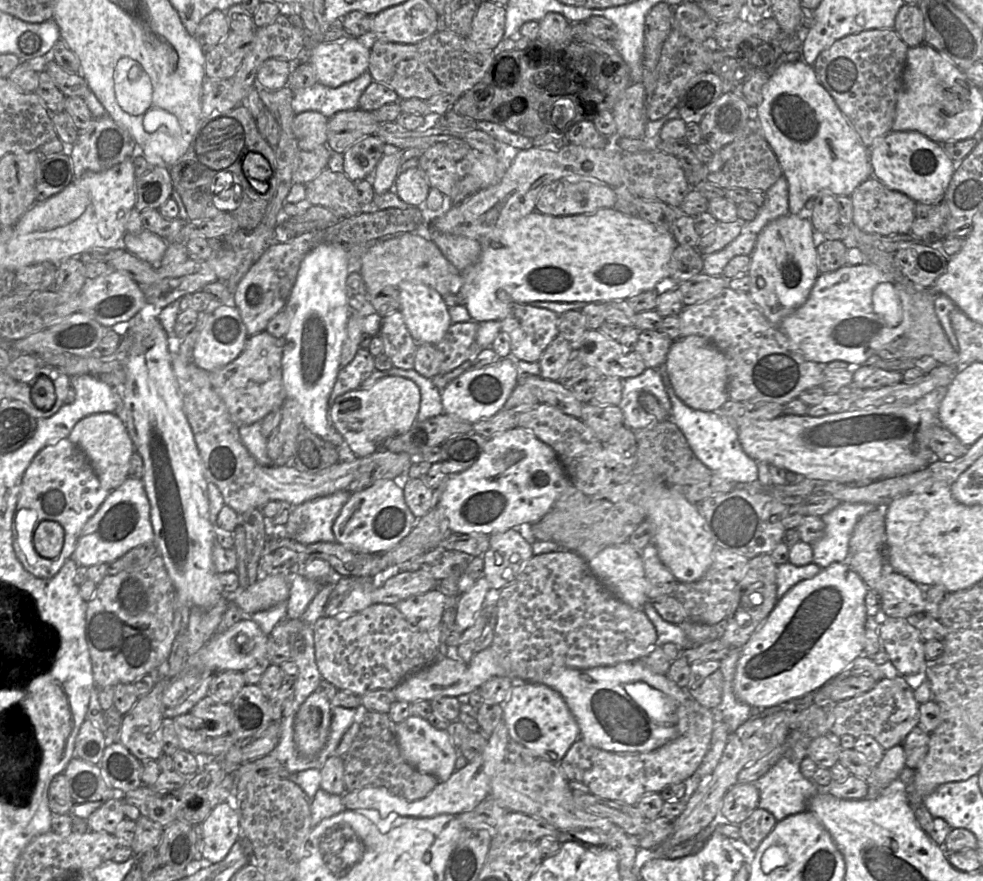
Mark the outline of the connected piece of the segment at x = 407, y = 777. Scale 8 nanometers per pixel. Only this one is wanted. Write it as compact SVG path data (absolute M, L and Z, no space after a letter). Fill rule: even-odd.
M361 705L357 708L353 723L342 736L335 750L335 755L340 757L344 764L345 791L353 791L368 786L383 787L395 796L407 801L415 801L427 796L439 783L435 776L419 772L404 760L396 740L396 724L389 718L388 714L366 710Z

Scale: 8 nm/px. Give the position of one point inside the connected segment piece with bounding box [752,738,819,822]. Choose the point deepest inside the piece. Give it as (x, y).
(783, 791)

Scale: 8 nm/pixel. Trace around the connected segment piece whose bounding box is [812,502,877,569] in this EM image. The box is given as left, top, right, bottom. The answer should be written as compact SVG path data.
M840 503L830 512L821 516L825 523L825 533L812 544L813 562L821 569L834 562L847 562L849 540L858 521L875 510L870 503Z

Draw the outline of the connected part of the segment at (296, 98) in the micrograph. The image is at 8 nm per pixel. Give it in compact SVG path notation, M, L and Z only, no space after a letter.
M368 70L338 87L328 87L317 81L310 87L293 92L292 109L295 114L317 111L329 118L339 111L358 108L361 95L372 81Z

